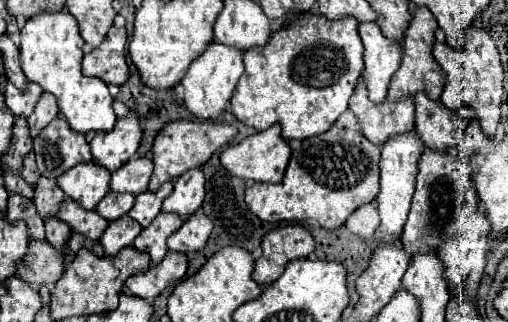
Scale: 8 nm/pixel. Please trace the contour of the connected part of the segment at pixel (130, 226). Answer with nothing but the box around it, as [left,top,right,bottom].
[100,214,142,256]

